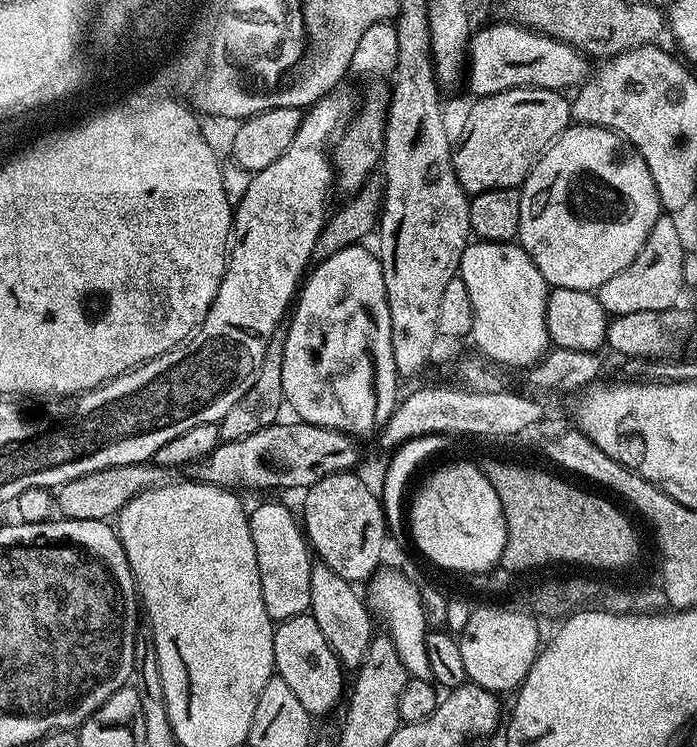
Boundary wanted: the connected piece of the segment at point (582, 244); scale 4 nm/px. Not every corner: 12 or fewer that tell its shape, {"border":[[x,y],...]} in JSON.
{"border":[[573,123],[519,185],[552,288],[599,290],[662,215],[624,137]]}

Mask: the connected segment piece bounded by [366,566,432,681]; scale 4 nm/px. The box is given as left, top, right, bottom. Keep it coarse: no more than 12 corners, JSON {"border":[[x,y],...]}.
{"border":[[384,566],[366,604],[411,677],[432,680],[420,588]]}

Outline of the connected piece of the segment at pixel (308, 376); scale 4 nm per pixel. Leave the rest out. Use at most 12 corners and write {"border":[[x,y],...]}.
{"border":[[379,255],[317,263],[282,390],[305,424],[379,433],[398,403]]}

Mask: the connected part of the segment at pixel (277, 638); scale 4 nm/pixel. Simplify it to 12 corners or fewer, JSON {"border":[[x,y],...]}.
{"border":[[311,614],[274,628],[274,672],[313,717],[346,692]]}

